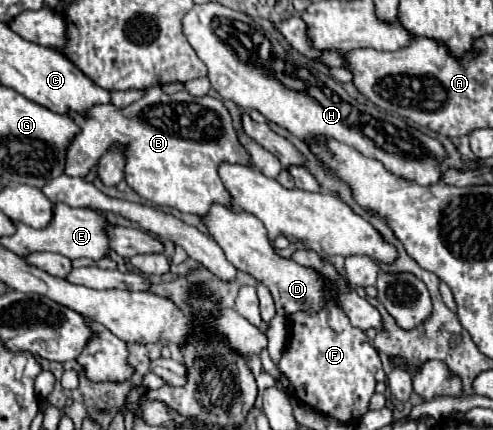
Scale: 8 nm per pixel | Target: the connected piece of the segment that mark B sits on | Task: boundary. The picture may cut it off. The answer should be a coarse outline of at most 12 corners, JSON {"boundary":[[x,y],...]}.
{"boundary":[[149,87],[71,117],[65,175],[113,143],[159,207],[229,205],[217,165],[251,167],[221,99]]}

